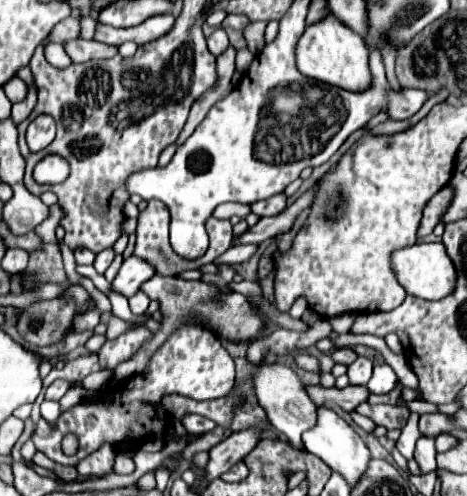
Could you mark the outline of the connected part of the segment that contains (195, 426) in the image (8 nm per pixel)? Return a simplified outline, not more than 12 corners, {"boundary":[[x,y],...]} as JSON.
{"boundary":[[190,414],[182,418],[190,434],[206,434],[216,428],[216,422]]}

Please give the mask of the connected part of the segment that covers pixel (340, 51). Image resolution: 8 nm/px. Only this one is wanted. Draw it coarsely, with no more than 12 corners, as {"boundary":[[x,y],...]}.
{"boundary":[[334,14],[296,44],[298,70],[362,92],[368,46]]}

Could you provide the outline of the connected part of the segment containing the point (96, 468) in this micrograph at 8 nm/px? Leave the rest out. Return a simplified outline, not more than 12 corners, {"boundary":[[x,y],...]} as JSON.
{"boundary":[[104,444],[78,462],[80,476],[112,474],[116,450]]}

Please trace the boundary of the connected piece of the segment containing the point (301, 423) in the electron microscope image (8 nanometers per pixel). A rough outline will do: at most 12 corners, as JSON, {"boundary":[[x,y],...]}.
{"boundary":[[262,362],[254,392],[270,424],[302,446],[316,406],[298,374]]}

